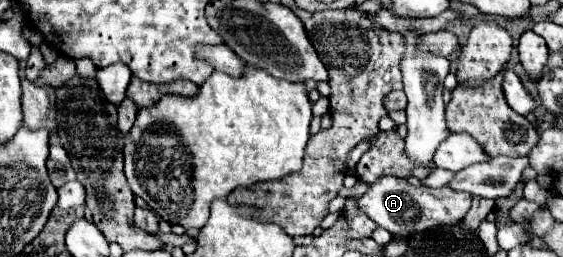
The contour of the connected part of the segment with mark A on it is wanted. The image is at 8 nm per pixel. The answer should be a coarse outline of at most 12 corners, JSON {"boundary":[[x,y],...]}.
{"boundary":[[381,176],[353,200],[377,226],[409,236],[457,224],[471,206],[451,186]]}

